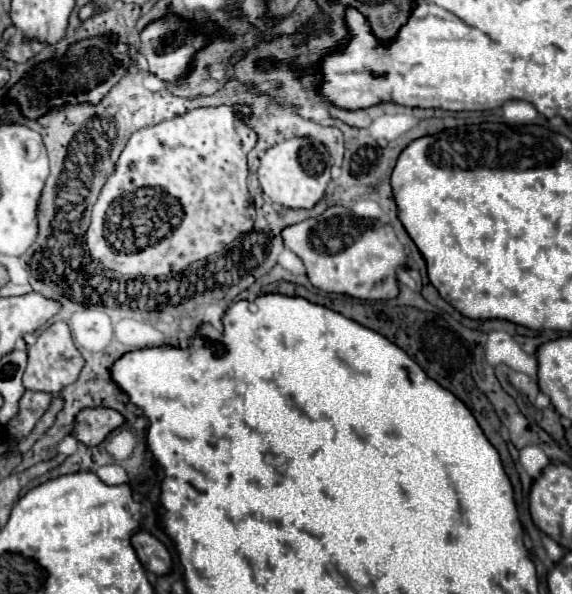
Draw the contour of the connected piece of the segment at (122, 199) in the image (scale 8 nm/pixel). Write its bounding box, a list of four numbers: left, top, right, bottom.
[85,105,256,277]

